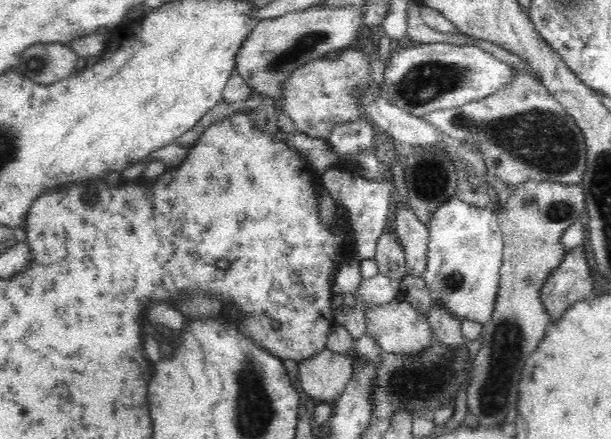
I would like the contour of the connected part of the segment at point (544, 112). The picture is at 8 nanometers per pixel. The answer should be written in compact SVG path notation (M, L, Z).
M521 70L516 71L514 82L503 91L459 108L431 111L423 117L461 146L476 147L489 176L501 180L509 189L529 181L582 184L588 169L587 142L575 119L541 82Z

